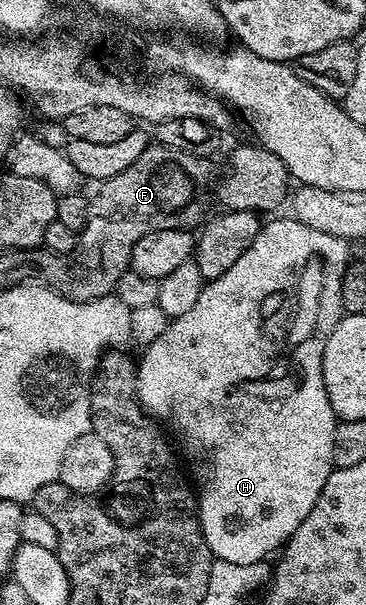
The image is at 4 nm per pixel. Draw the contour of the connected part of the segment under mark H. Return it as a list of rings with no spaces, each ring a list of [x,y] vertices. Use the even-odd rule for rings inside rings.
[[[295,219],[287,220],[288,221],[272,221],[269,225],[267,222],[267,224],[261,228],[259,235],[254,239],[254,243],[250,243],[250,247],[246,247],[246,251],[242,251],[242,255],[238,255],[238,263],[234,263],[234,267],[230,267],[230,271],[218,275],[218,279],[208,281],[203,291],[198,295],[198,303],[194,303],[194,307],[190,307],[190,311],[186,311],[186,315],[178,315],[167,322],[168,326],[149,343],[148,350],[145,351],[144,358],[140,361],[140,370],[136,373],[136,385],[134,381],[134,391],[138,396],[139,404],[143,406],[157,422],[163,423],[165,426],[167,426],[166,424],[172,425],[173,431],[184,440],[184,449],[188,452],[189,459],[196,461],[192,467],[190,466],[190,469],[194,474],[195,480],[200,480],[200,485],[198,483],[198,516],[200,518],[200,530],[204,536],[204,541],[208,545],[208,550],[212,552],[213,558],[215,558],[216,561],[234,563],[238,567],[259,565],[265,560],[263,557],[270,556],[272,552],[275,554],[277,551],[283,550],[284,546],[288,544],[289,539],[294,535],[294,531],[298,531],[302,519],[306,519],[306,515],[310,515],[314,503],[318,503],[318,495],[322,491],[322,487],[326,487],[326,479],[334,468],[332,456],[334,455],[334,431],[338,424],[338,418],[330,407],[330,399],[326,395],[324,376],[322,375],[322,355],[326,351],[326,338],[330,335],[330,331],[334,331],[334,327],[340,322],[341,316],[344,313],[344,304],[342,303],[342,279],[344,278],[345,267],[350,264],[350,257],[348,257],[349,242],[342,237],[326,235],[326,231],[314,231],[314,227],[306,227],[306,223],[302,223],[301,221]]]

